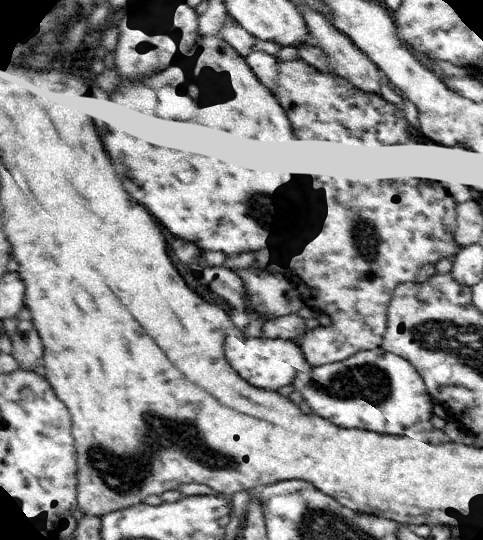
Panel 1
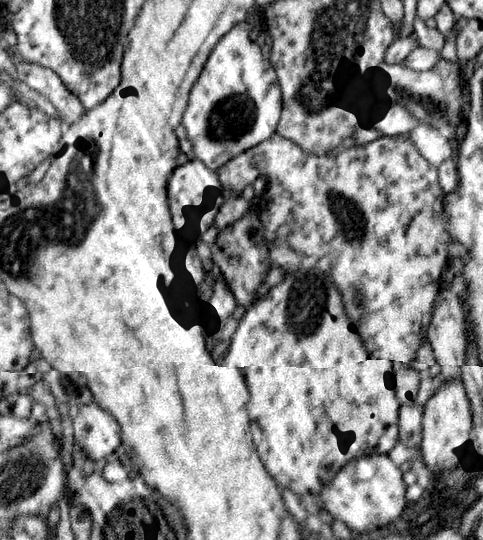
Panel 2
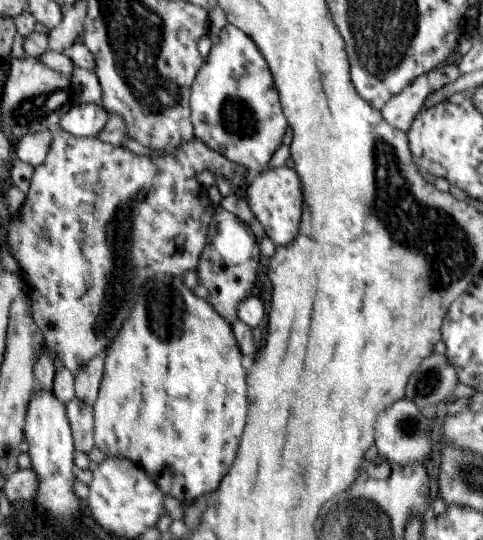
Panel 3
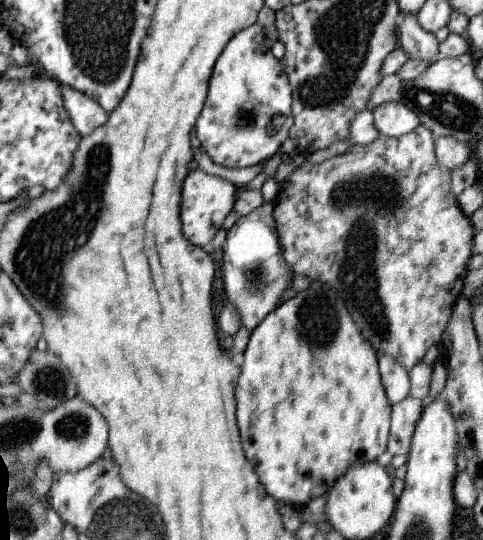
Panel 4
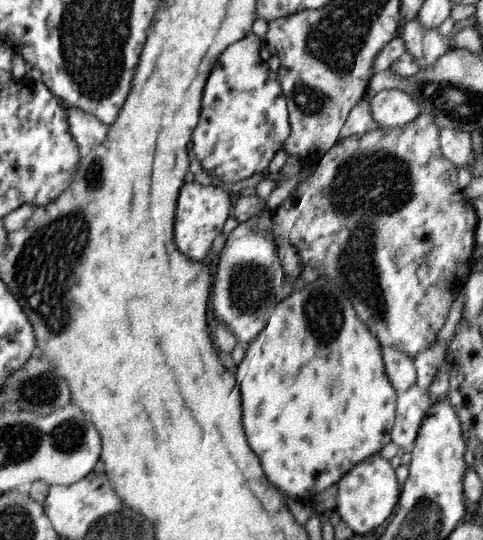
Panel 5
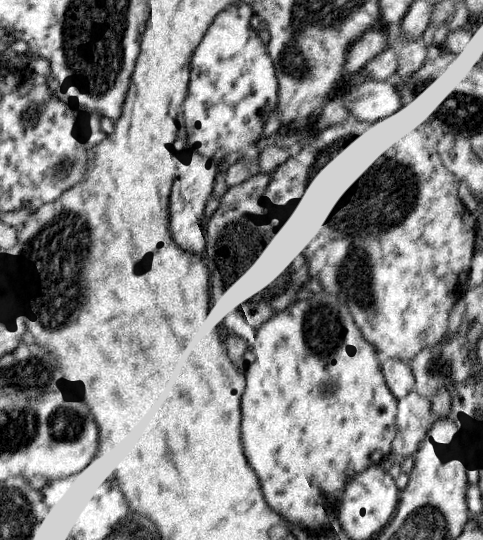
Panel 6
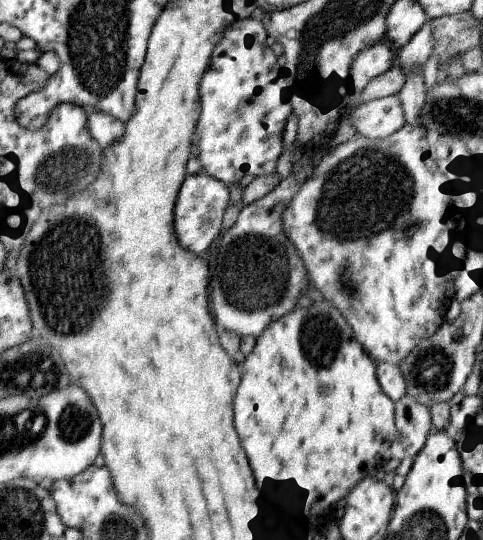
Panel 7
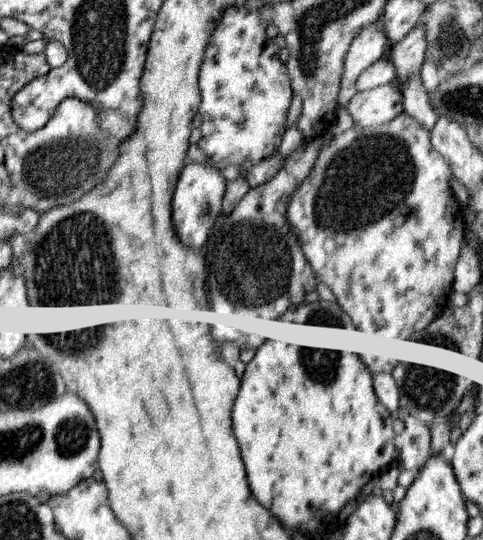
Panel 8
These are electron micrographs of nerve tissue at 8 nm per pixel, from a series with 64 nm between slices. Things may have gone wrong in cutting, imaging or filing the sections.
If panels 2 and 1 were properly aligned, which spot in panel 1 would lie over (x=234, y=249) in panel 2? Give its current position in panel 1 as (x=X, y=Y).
(x=263, y=302)

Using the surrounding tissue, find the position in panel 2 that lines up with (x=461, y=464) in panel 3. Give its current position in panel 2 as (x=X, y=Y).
(x=32, y=464)

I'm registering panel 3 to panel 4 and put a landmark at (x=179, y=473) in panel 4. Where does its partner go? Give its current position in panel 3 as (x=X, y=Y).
(x=303, y=473)

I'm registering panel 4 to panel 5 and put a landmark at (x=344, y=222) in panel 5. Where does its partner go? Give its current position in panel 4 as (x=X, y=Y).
(x=340, y=233)

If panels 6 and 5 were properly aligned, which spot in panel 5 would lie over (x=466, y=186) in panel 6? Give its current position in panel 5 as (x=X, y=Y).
(x=465, y=177)

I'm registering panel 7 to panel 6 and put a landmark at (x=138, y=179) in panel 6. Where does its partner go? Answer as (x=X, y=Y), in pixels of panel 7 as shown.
(x=145, y=179)

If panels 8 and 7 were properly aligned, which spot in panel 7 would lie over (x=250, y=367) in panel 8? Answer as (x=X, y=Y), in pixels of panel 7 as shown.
(x=251, y=361)

